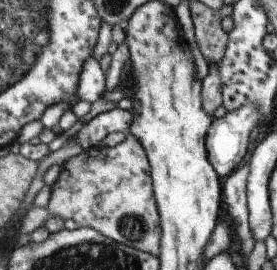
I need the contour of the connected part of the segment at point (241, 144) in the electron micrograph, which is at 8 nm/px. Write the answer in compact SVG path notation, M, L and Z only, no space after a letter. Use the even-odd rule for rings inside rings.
M252 104L242 105L239 109L232 112L227 112L223 117L212 118L210 126L207 128L207 133L204 139L204 148L207 154L207 159L215 170L215 173L224 179L227 177L239 164L243 161L245 153L247 153L247 145L249 145L249 133L256 125L261 125L260 114L256 106Z

